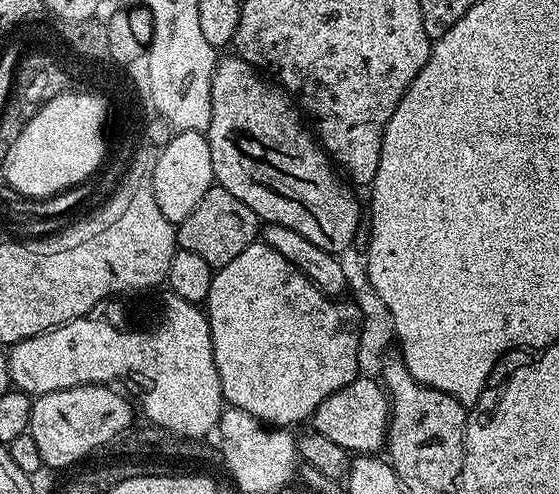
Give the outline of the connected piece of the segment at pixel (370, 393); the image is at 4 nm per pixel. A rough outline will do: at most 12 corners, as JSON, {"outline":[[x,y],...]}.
{"outline":[[365,374],[323,398],[312,431],[350,454],[387,444],[389,393]]}

